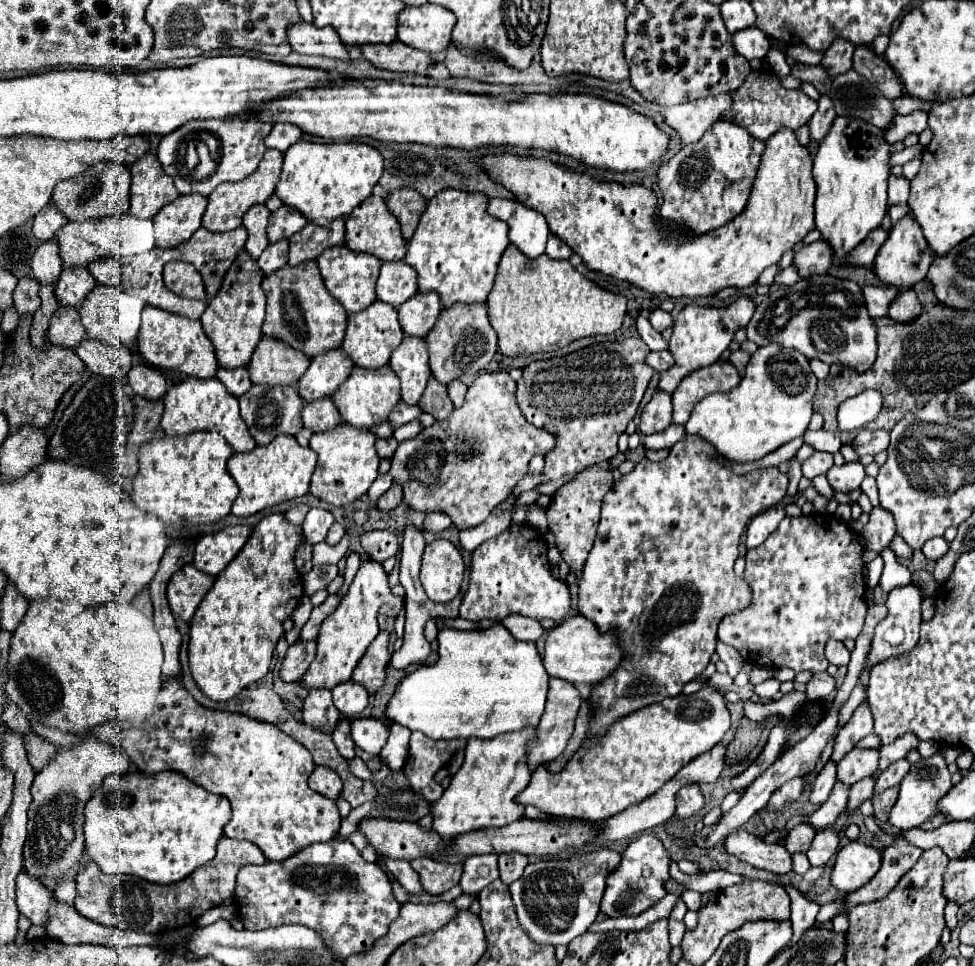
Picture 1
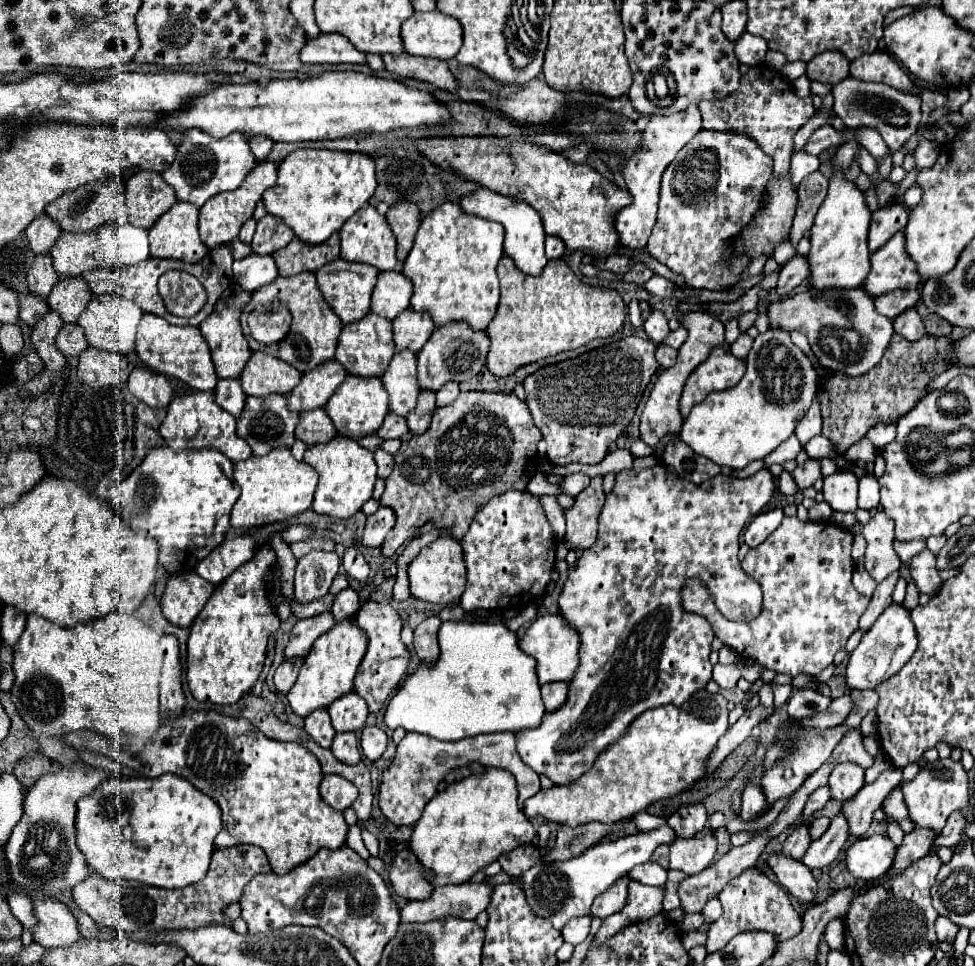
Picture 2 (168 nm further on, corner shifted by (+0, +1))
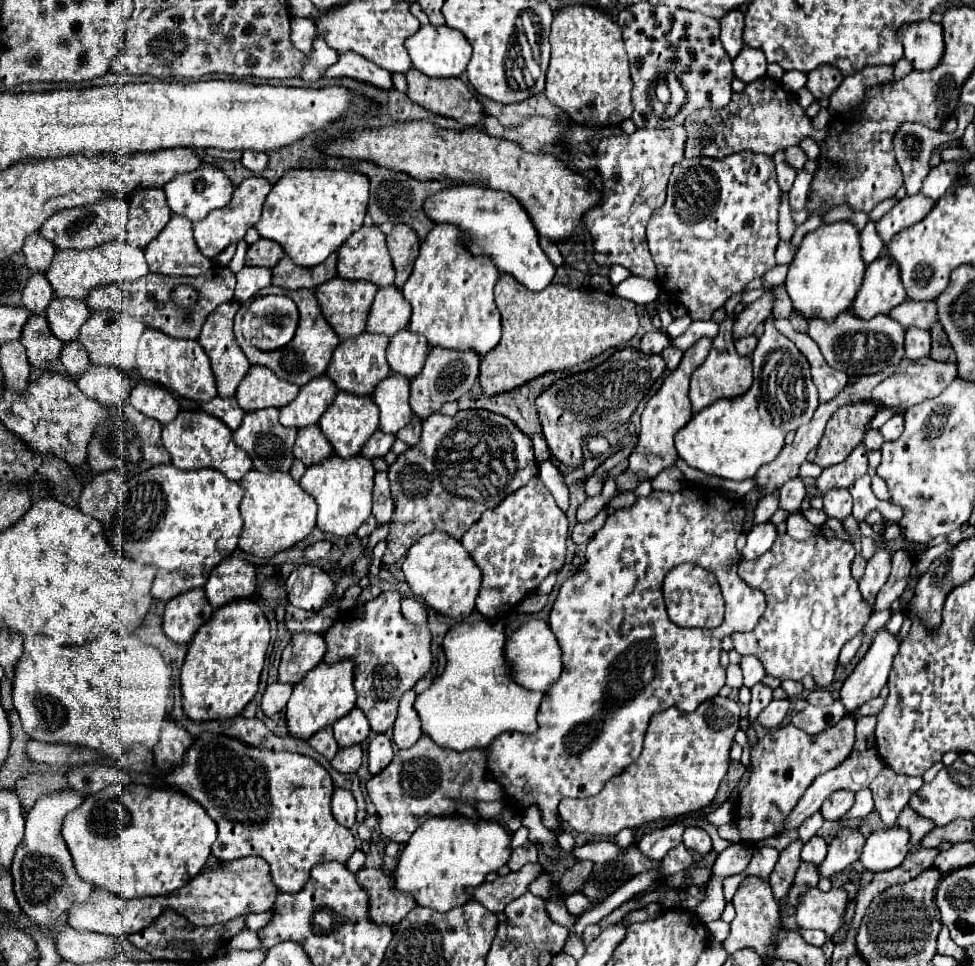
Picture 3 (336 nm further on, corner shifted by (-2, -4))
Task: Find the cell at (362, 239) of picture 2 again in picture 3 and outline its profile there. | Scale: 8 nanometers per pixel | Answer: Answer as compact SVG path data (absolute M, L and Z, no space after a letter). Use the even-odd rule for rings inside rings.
M362 226L338 250L338 276L344 280L366 280L378 288L394 282L392 258L384 234L376 226Z

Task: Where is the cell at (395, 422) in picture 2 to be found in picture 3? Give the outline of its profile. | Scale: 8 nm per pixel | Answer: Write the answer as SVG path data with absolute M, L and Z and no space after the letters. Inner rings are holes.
M378 430L378 432L364 444L364 448L360 450L360 456L368 458L368 460L372 460L372 458L384 458L384 456L390 452L394 440L396 440L396 436L384 434L384 432Z

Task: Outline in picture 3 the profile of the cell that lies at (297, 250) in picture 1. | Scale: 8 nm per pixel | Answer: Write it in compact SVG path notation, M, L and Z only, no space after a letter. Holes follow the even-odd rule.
M330 254L330 258L326 258L326 262L314 266L314 268L300 268L288 256L284 256L272 268L272 284L288 288L288 290L298 290L298 288L314 290L322 282L326 282L334 276L336 276L336 254Z

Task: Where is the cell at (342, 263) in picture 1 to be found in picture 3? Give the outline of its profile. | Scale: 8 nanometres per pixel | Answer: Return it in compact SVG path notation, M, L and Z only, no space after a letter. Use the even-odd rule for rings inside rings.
M336 276L330 282L324 282L322 286L316 288L316 298L318 298L318 304L320 304L322 314L328 320L328 324L334 328L334 332L338 334L340 340L346 340L346 338L354 338L364 332L366 316L368 316L368 310L372 306L376 292L378 292L378 288L372 286L370 282L344 280L344 278Z

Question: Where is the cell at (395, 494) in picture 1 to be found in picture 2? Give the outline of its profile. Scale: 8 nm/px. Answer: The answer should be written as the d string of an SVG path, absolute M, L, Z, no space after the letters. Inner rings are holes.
M378 507L378 511L372 513L366 521L362 543L368 547L382 545L386 533L394 527L394 521L396 521L396 515L388 507Z

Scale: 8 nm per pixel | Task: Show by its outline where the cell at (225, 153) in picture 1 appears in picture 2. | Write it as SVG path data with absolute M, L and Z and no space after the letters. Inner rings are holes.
M186 129L184 139L180 141L178 151L176 151L176 161L162 173L162 177L166 183L170 183L174 187L176 197L180 201L188 201L188 203L194 203L196 207L202 207L216 193L236 189L244 181L248 171L254 169L256 163L258 161L252 159L252 149L250 149L248 137L244 137L242 133L232 133L228 137L216 139L212 135L206 135L200 129ZM196 169L208 169L210 179L202 179L202 181L194 179L192 173Z

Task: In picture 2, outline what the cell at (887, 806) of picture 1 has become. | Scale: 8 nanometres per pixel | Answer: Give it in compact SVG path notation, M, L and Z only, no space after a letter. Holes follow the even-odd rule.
M898 787L886 797L886 801L882 805L882 811L886 813L886 817L890 821L896 821L904 833L910 833L914 829L914 825L912 825L912 821L908 817L908 809L906 809L904 799L902 799L902 791Z

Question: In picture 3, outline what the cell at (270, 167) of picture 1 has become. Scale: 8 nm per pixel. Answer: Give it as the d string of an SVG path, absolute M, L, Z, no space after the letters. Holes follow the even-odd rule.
M252 176L252 178L246 178L242 180L242 184L234 190L232 194L232 200L230 204L226 204L224 208L218 208L214 210L208 218L196 222L192 226L194 230L194 238L196 238L196 244L200 248L200 252L206 256L206 258L214 258L216 254L220 254L222 250L226 250L230 244L238 244L246 230L252 228L258 220L260 220L260 212L262 212L262 204L270 192L270 182L260 178L260 176Z

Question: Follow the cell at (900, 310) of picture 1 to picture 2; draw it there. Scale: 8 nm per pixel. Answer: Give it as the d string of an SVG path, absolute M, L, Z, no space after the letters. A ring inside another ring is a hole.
M910 309L908 313L902 313L900 317L896 317L894 319L894 331L908 341L916 341L916 339L924 337L924 333L926 333L924 323L922 323L920 315L916 313L916 309Z

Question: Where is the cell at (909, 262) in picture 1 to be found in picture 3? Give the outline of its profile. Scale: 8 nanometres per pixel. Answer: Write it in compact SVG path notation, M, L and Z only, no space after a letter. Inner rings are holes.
M884 254L866 268L862 286L850 310L862 320L870 320L878 314L888 314L904 300L906 292L900 282L900 270L894 260Z

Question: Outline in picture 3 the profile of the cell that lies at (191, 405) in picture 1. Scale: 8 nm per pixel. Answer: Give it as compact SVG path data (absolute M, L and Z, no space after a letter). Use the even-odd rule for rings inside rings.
M198 410L198 412L180 412L174 422L166 424L162 430L162 442L164 448L172 456L172 464L180 470L200 470L200 468L212 468L222 472L228 480L240 482L242 476L252 470L250 456L238 448L232 442L232 430L218 418Z

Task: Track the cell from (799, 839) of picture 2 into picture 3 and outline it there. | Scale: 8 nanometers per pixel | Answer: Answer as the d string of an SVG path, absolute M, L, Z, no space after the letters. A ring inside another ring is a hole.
M796 840L780 852L780 858L770 874L770 886L772 886L772 894L776 900L784 898L794 882L794 874L800 866L800 850L802 850L802 842Z

